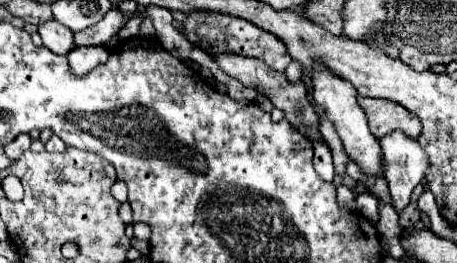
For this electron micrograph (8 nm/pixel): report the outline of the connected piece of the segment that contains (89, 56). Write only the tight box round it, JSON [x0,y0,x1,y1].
[68,46,110,74]

